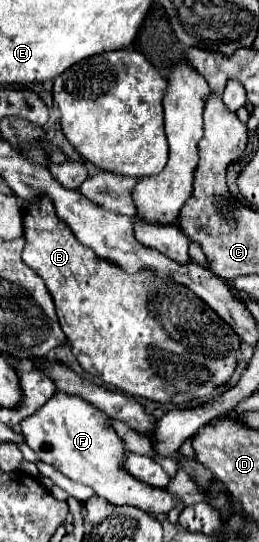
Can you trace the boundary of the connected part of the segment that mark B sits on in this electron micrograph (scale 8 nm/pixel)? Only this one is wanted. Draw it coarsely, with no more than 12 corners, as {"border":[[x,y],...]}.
{"border":[[28,205],[22,261],[84,371],[202,401],[240,339],[186,287],[126,275]]}

